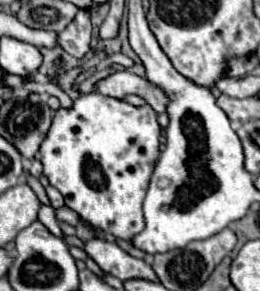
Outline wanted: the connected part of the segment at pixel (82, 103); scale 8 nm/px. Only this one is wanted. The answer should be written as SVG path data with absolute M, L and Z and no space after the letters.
M98 92L82 94L70 110L54 114L50 132L40 146L44 176L90 226L132 242L144 230L142 202L160 152L160 126L150 106L130 106Z

